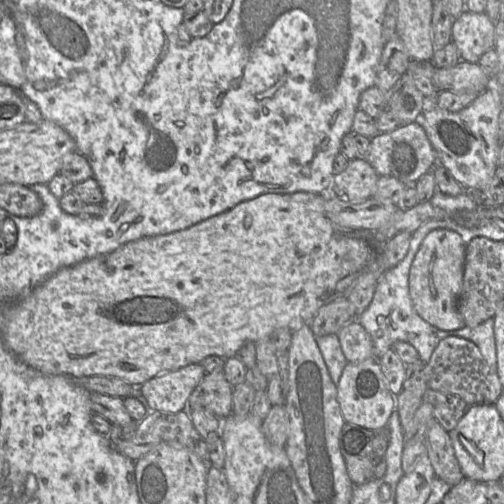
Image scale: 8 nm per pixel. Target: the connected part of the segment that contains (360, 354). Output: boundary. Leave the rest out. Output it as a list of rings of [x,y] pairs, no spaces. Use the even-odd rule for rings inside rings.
[[[352,320],[337,333],[342,351],[350,363],[374,359],[374,345],[370,335],[357,321]]]

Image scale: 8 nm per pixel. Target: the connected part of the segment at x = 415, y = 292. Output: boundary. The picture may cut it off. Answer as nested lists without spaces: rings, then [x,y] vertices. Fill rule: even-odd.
[[[435,229],[422,241],[409,274],[409,293],[418,315],[440,330],[457,330],[465,326],[458,310],[462,290],[467,244],[455,231]]]

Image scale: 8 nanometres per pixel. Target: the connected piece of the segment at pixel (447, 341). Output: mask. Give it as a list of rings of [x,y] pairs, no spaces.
[[[459,336],[442,339],[425,365],[428,388],[461,397],[468,405],[495,404],[503,393],[497,369],[491,368],[472,341]]]

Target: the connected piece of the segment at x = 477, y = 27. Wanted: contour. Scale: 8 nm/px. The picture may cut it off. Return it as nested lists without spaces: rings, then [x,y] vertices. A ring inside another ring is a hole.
[[[464,10],[452,27],[452,42],[463,61],[478,63],[487,51],[494,49],[496,24],[485,13]]]

